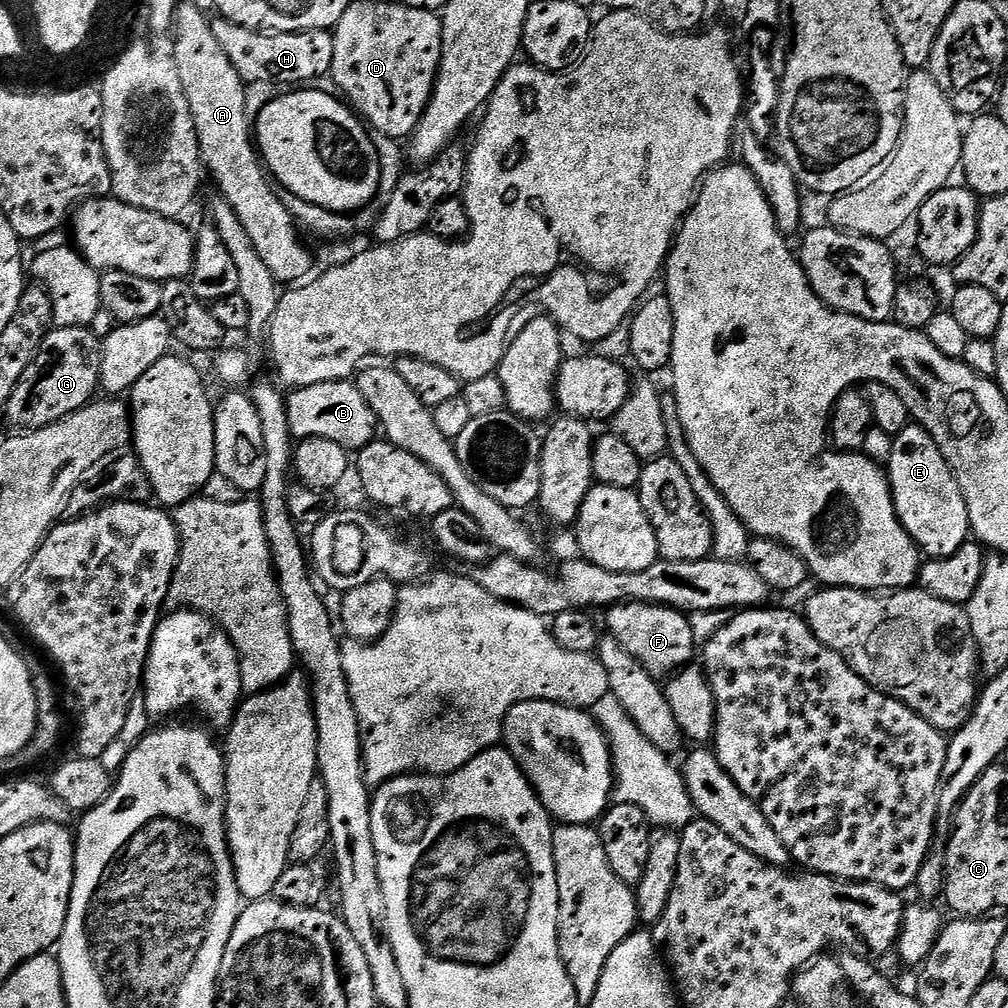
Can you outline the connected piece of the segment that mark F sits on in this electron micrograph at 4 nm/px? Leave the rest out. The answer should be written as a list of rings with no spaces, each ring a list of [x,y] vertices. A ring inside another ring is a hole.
[[[629,602],[627,604],[618,604],[607,609],[608,616],[607,631],[652,676],[657,678],[668,678],[673,674],[680,672],[681,669],[689,667],[693,663],[692,655],[697,655],[698,644],[696,648],[696,636],[692,633],[692,624],[687,615],[677,612],[674,608],[665,608],[663,604],[636,604]]]

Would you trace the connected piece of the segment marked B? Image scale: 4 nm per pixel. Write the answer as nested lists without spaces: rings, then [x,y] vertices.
[[[351,379],[318,382],[314,386],[297,388],[287,393],[290,430],[297,441],[329,439],[347,450],[359,450],[378,436],[378,421],[374,410],[362,398]]]

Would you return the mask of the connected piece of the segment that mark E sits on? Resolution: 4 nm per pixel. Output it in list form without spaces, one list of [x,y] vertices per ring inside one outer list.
[[[909,424],[893,439],[886,474],[900,524],[925,557],[941,560],[958,554],[961,546],[970,540],[969,508],[961,484],[942,454],[936,437],[920,425]]]

